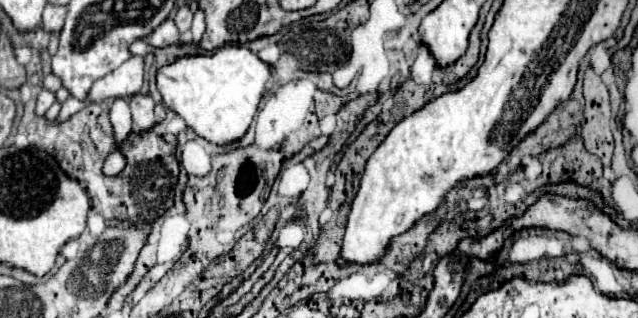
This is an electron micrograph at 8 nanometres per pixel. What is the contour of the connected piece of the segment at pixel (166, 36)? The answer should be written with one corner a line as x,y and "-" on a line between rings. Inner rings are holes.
167,19
161,27
157,27
157,31
153,31
153,35
149,35
149,39
145,39
147,43
151,45
157,45
157,47
167,47
167,45
173,45
173,43
179,43
181,35
173,23
173,19

